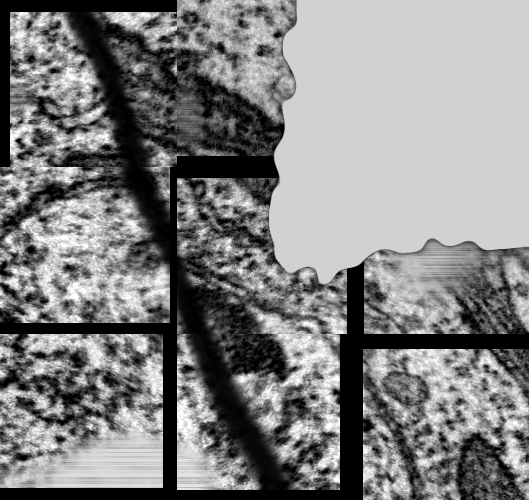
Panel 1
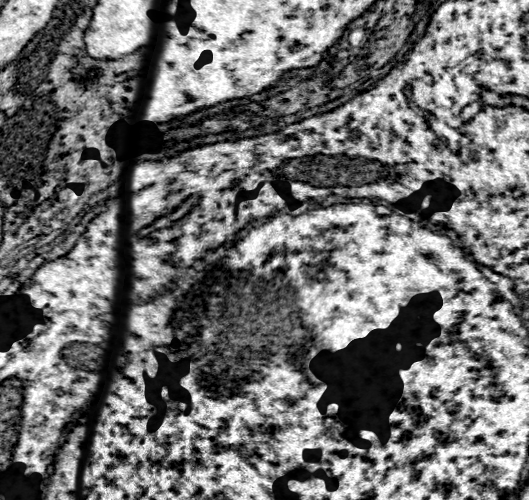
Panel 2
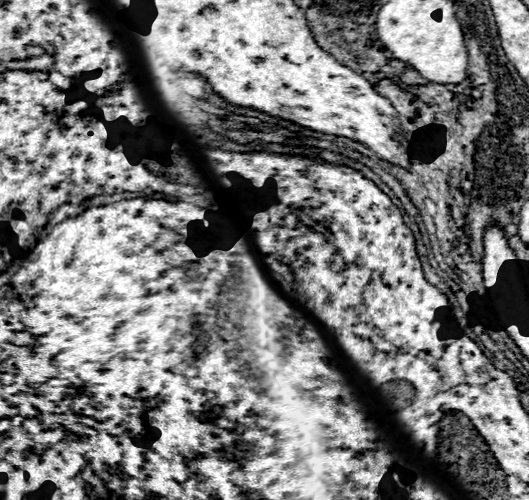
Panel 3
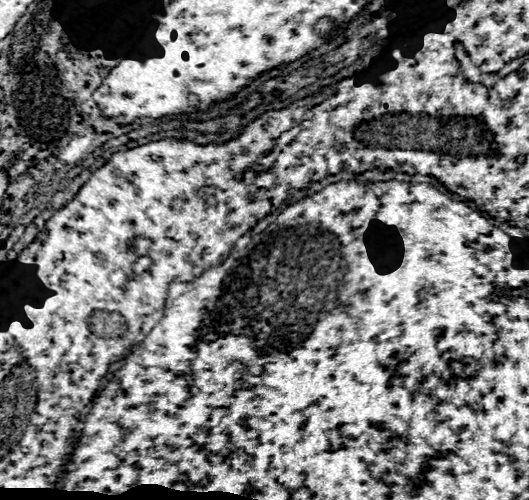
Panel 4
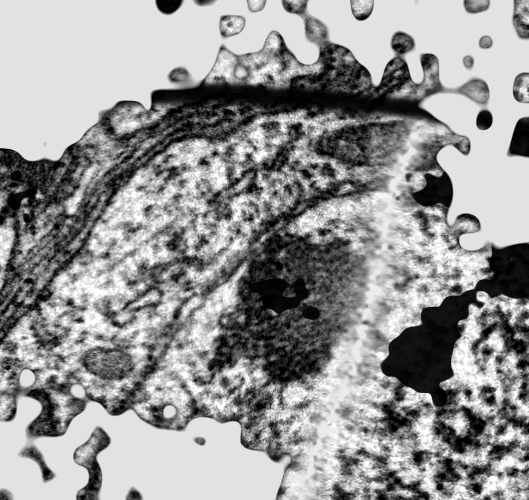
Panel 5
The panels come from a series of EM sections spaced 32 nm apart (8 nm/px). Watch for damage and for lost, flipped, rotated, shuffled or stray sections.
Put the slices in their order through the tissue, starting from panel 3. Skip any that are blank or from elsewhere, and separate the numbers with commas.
3, 2, 5, 1, 4

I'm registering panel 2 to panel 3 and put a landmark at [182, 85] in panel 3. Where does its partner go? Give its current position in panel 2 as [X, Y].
[299, 77]

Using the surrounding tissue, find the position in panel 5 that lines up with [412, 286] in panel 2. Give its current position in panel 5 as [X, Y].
[455, 271]

